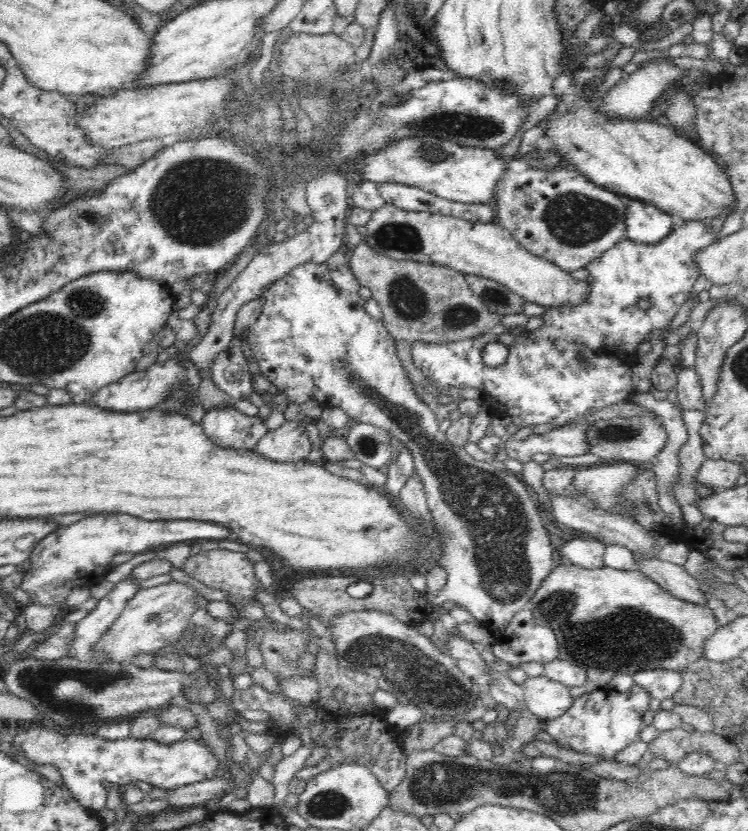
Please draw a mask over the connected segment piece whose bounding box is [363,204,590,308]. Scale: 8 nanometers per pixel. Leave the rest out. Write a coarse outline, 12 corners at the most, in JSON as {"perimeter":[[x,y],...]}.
{"perimeter":[[385,204],[364,242],[396,260],[489,278],[546,308],[588,280],[497,222]]}

